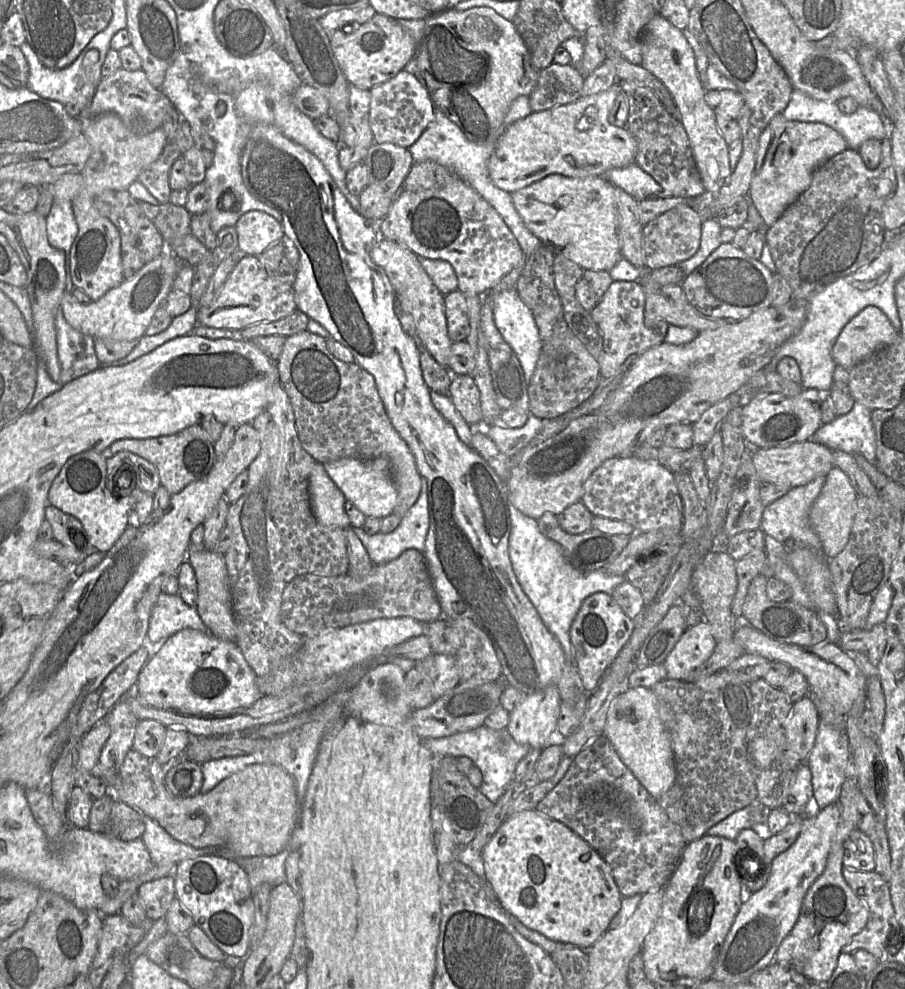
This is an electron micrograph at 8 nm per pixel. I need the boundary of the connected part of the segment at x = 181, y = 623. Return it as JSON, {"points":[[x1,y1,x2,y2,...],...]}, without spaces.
{"points":[[162,592,151,612,147,641,150,644,162,644,185,628,208,631,196,607,187,605,178,594]]}

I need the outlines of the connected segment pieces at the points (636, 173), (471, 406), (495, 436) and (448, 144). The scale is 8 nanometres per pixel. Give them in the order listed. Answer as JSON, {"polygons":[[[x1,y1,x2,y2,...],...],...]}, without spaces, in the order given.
{"polygons":[[[636,162,622,168,610,169,606,173,606,178,637,201,662,194,662,188]],[[453,375,449,396,458,412,473,427,482,422,480,391,471,375]],[[529,414,527,422,522,427,508,428,502,426,498,420,484,429,486,435,493,440,498,449,506,456,512,457,539,434,548,420]],[[435,108,433,120,408,150,414,162,433,161,443,165,474,188,502,217,519,242,526,259,526,256,530,255,543,243,524,225,522,218,514,207,511,194,498,188,491,181,487,163,495,147,496,143,493,142,482,144,470,142,456,124,450,121,438,108]]]}

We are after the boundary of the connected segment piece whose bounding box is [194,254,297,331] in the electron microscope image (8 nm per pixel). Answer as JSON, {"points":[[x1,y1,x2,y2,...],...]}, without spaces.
{"points":[[238,255,236,265,211,303,197,308,197,321,205,327,241,331,260,322,275,322,297,309,292,285,273,280,257,256]]}

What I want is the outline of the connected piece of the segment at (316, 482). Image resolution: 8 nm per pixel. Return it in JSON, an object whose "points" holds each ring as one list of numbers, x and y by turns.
{"points":[[317,462,310,474,309,495,316,519,325,526,350,527,345,511,346,498,327,474,324,464]]}

